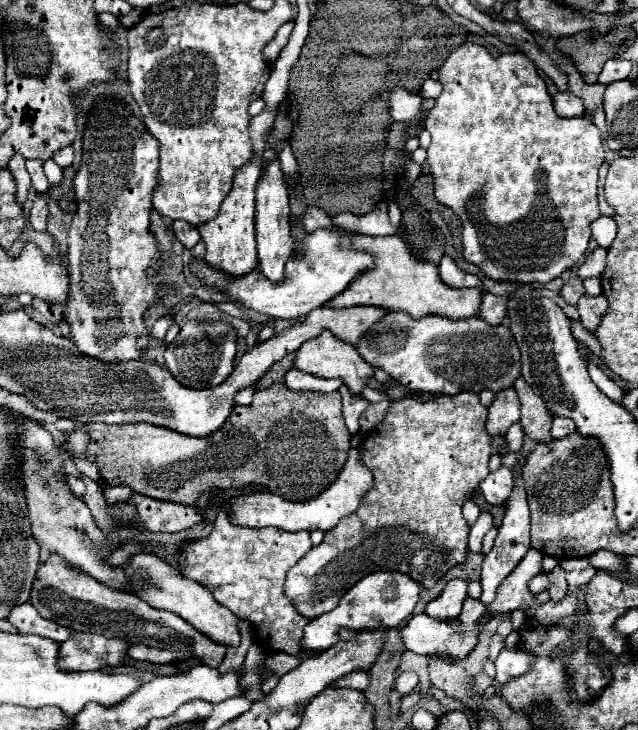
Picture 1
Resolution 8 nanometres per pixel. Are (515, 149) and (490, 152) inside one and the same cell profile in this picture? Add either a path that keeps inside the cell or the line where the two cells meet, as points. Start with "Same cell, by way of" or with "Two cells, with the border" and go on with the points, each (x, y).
Same cell, by way of (506, 155)

